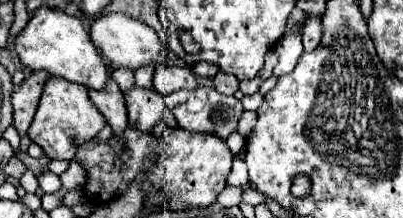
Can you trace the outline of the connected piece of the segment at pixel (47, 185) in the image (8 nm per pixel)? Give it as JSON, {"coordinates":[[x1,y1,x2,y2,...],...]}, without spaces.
{"coordinates":[[51,171,41,173,37,179,39,179,39,187,43,189,43,193,57,193,57,191,61,191,61,187,63,187,59,175,55,175,55,173,51,173]]}

